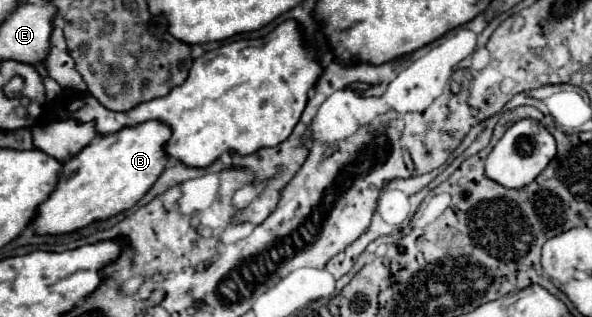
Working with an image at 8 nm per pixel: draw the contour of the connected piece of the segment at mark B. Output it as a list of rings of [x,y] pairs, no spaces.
[[[150,119],[136,127],[124,127],[116,133],[96,137],[82,153],[78,153],[78,157],[64,161],[64,171],[56,189],[50,193],[48,201],[38,207],[34,219],[36,233],[70,233],[96,219],[108,219],[130,209],[162,175],[170,159],[164,151],[170,135],[172,129],[164,121]]]

